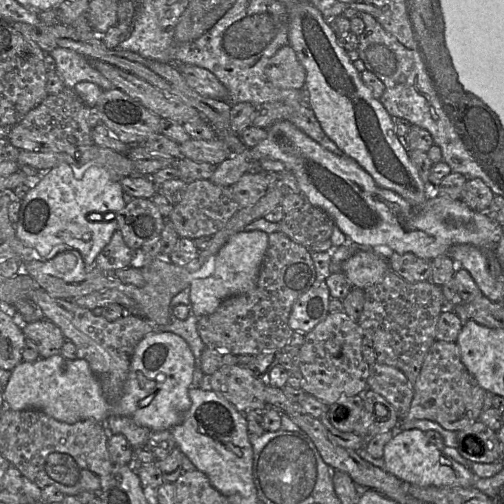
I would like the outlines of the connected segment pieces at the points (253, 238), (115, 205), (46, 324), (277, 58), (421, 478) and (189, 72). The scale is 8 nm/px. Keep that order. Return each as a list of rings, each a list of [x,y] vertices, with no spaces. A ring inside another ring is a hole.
[[[244,230],[233,235],[217,254],[209,257],[200,269],[193,273],[189,286],[191,313],[198,318],[210,315],[225,299],[253,290],[267,248],[268,234],[263,231]]]
[[[62,163],[47,171],[21,200],[19,220],[15,224],[16,235],[26,246],[33,248],[32,258],[35,260],[53,259],[63,251],[76,249],[85,265],[96,264],[97,256],[119,229],[116,219],[104,221],[104,215],[108,212],[117,214],[124,209],[126,203],[123,194],[120,182],[101,165]]]
[[[47,319],[20,323],[25,337],[36,343],[41,358],[60,354],[66,338],[57,325]]]
[[[290,45],[273,55],[265,69],[267,80],[280,89],[304,90],[306,71]]]
[[[419,429],[397,430],[384,448],[384,470],[402,482],[417,486],[471,487],[476,480],[471,469],[461,465],[432,444]]]
[[[179,65],[179,69],[187,84],[204,97],[226,100],[228,91],[217,77],[205,68],[195,65]]]

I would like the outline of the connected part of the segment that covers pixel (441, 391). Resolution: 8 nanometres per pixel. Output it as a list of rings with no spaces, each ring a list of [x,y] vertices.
[[[435,341],[430,347],[414,384],[414,397],[407,415],[400,420],[426,419],[449,431],[459,432],[479,420],[484,390],[461,361],[456,342]]]

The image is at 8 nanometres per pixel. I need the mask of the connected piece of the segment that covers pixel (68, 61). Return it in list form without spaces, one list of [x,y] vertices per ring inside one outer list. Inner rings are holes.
[[[58,47],[46,54],[54,58],[56,63],[55,71],[66,87],[74,88],[78,82],[92,82],[104,91],[115,88],[114,85],[94,67],[92,61],[81,53],[68,48]]]

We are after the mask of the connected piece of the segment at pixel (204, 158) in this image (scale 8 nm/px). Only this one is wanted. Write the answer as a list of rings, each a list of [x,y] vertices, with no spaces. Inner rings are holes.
[[[217,137],[210,141],[191,138],[180,144],[180,151],[185,158],[196,162],[210,163],[215,166],[233,155],[228,145]]]

